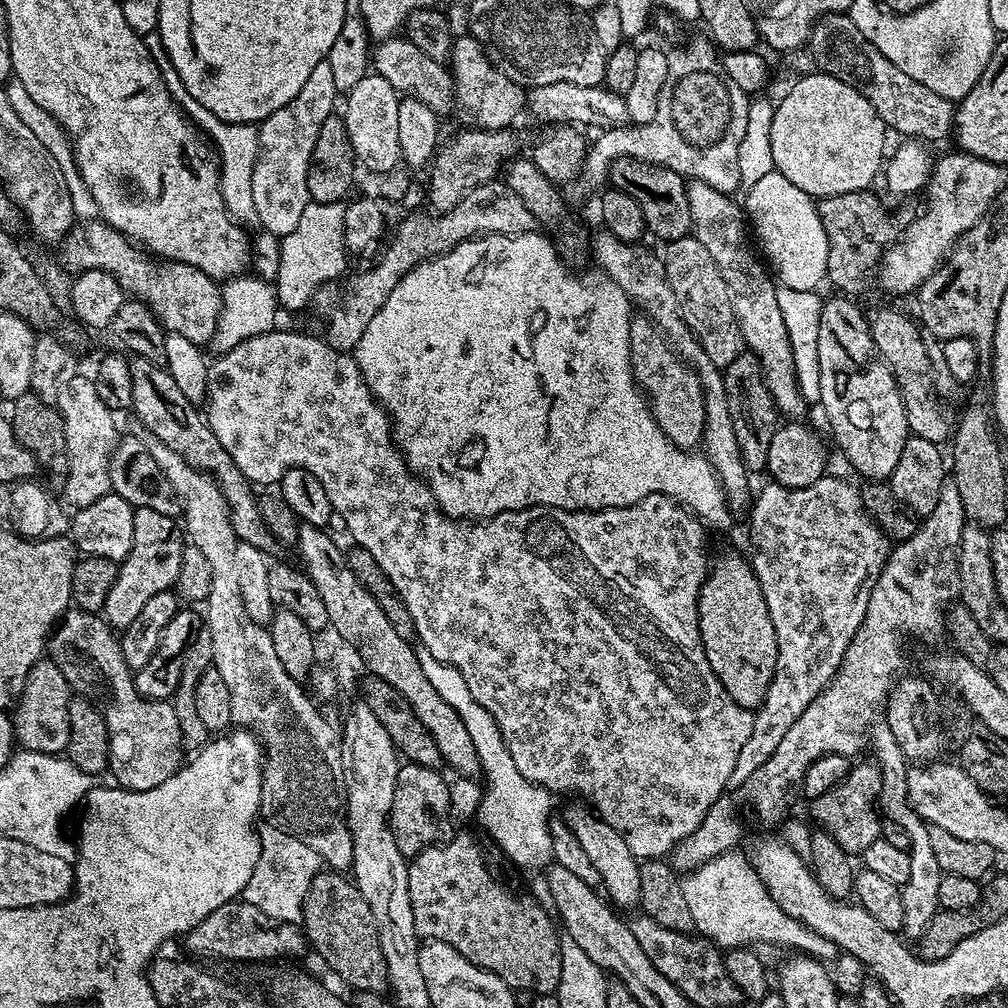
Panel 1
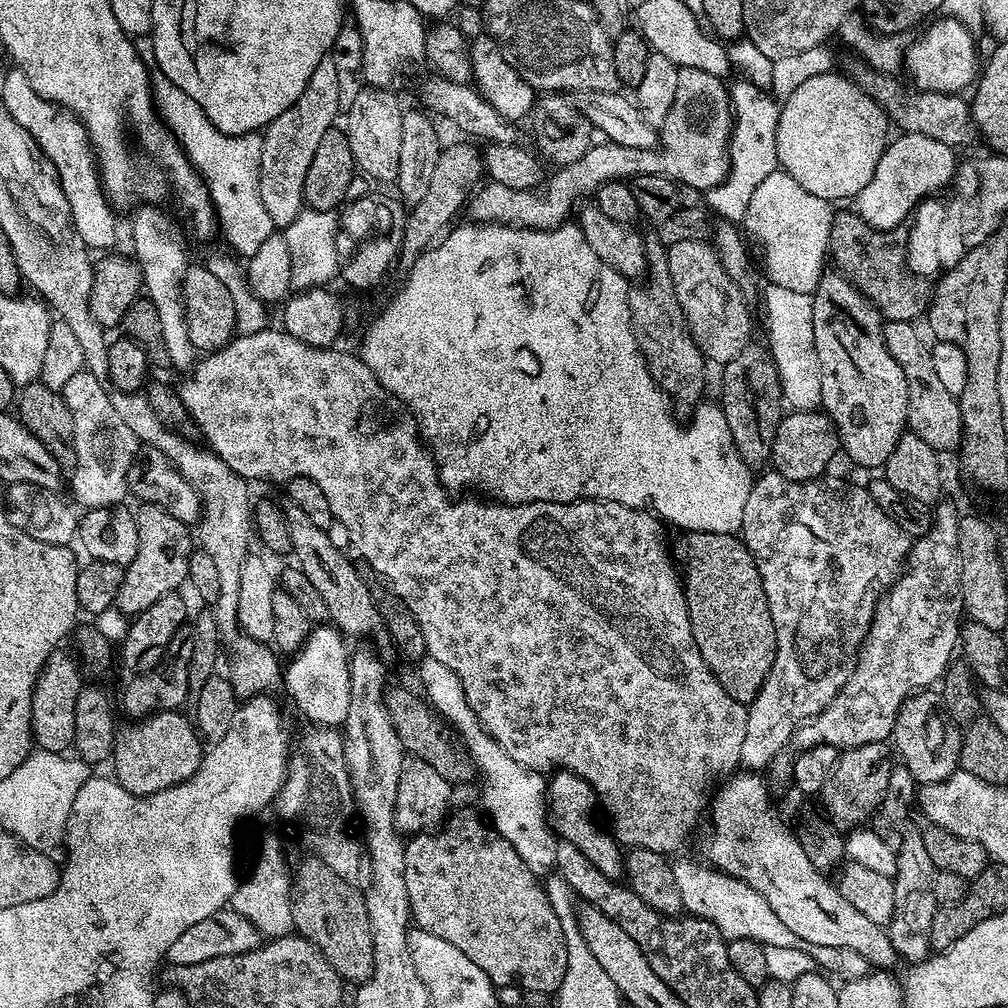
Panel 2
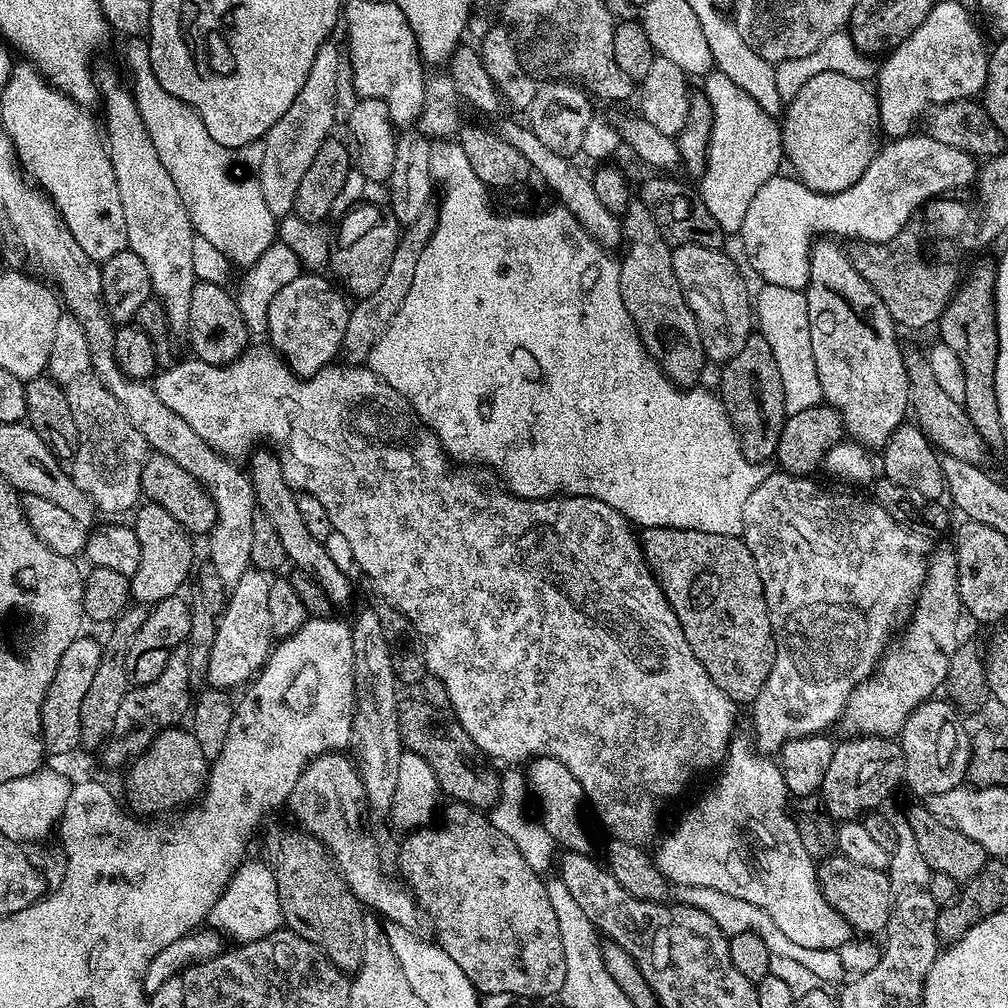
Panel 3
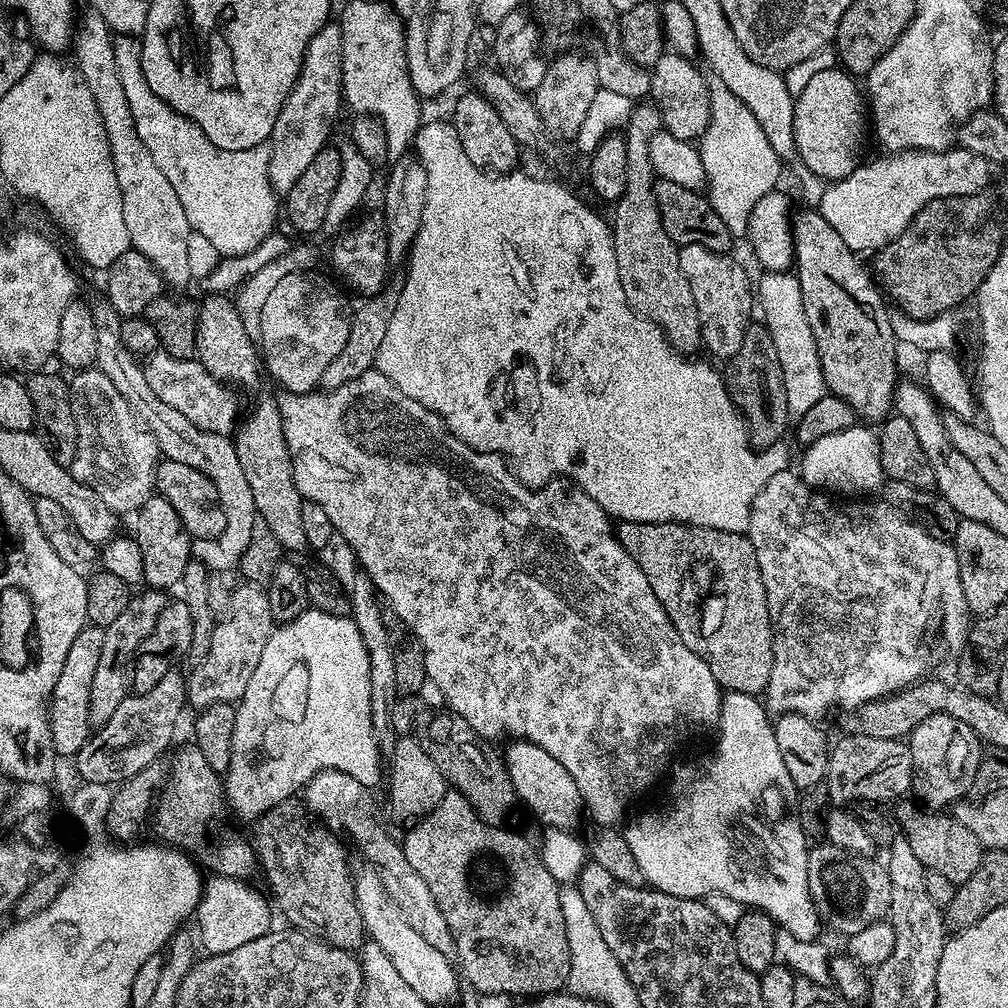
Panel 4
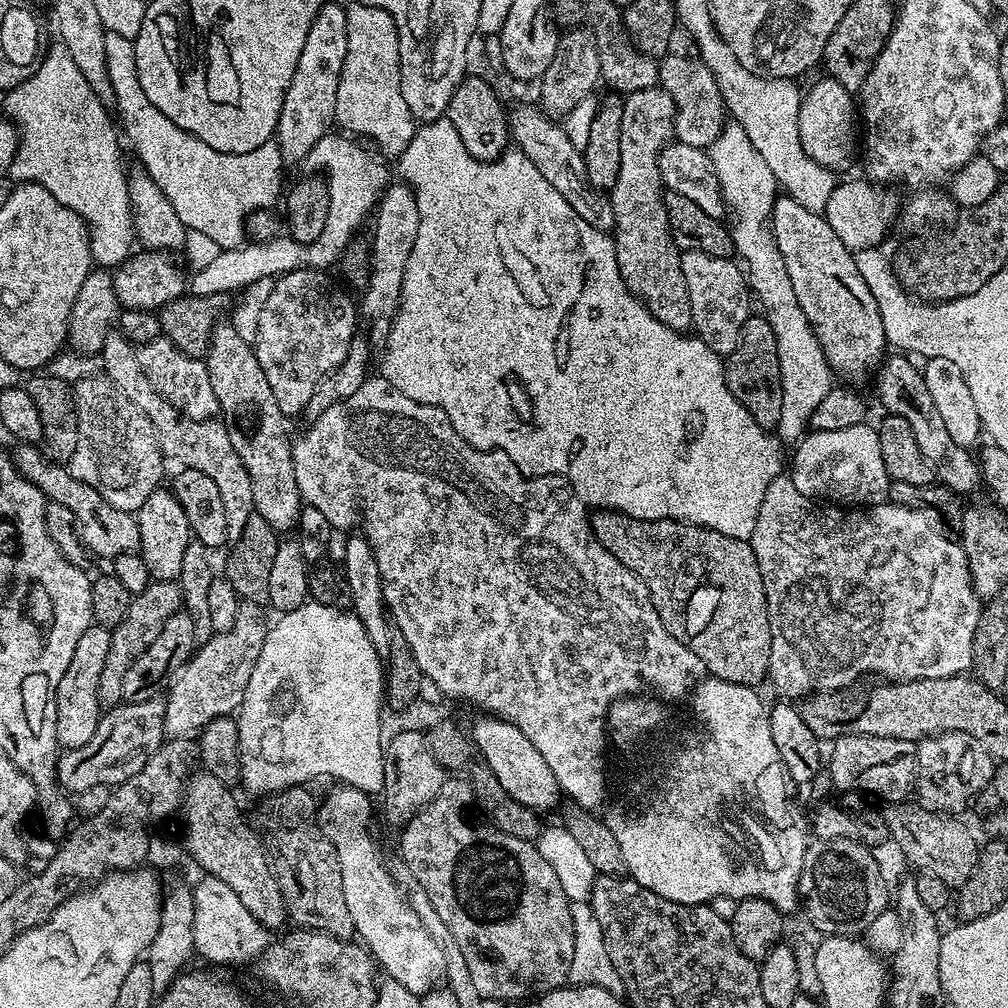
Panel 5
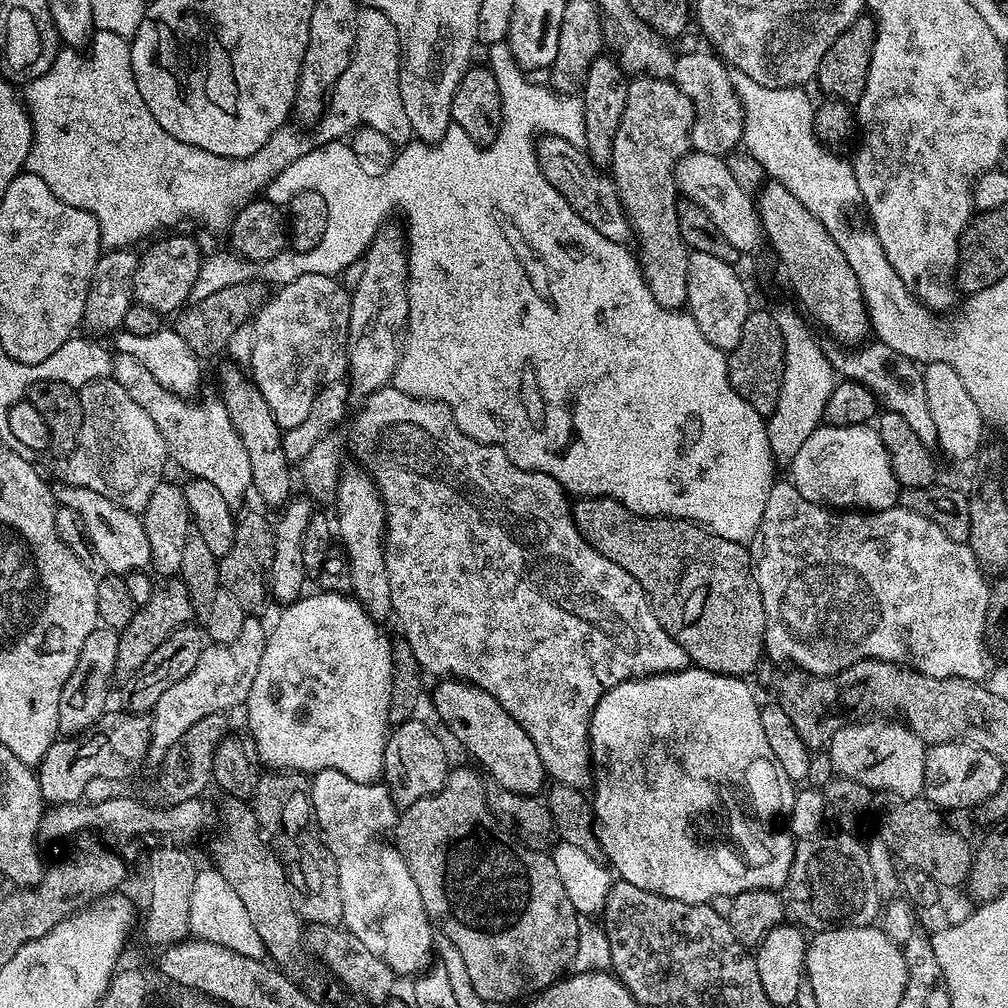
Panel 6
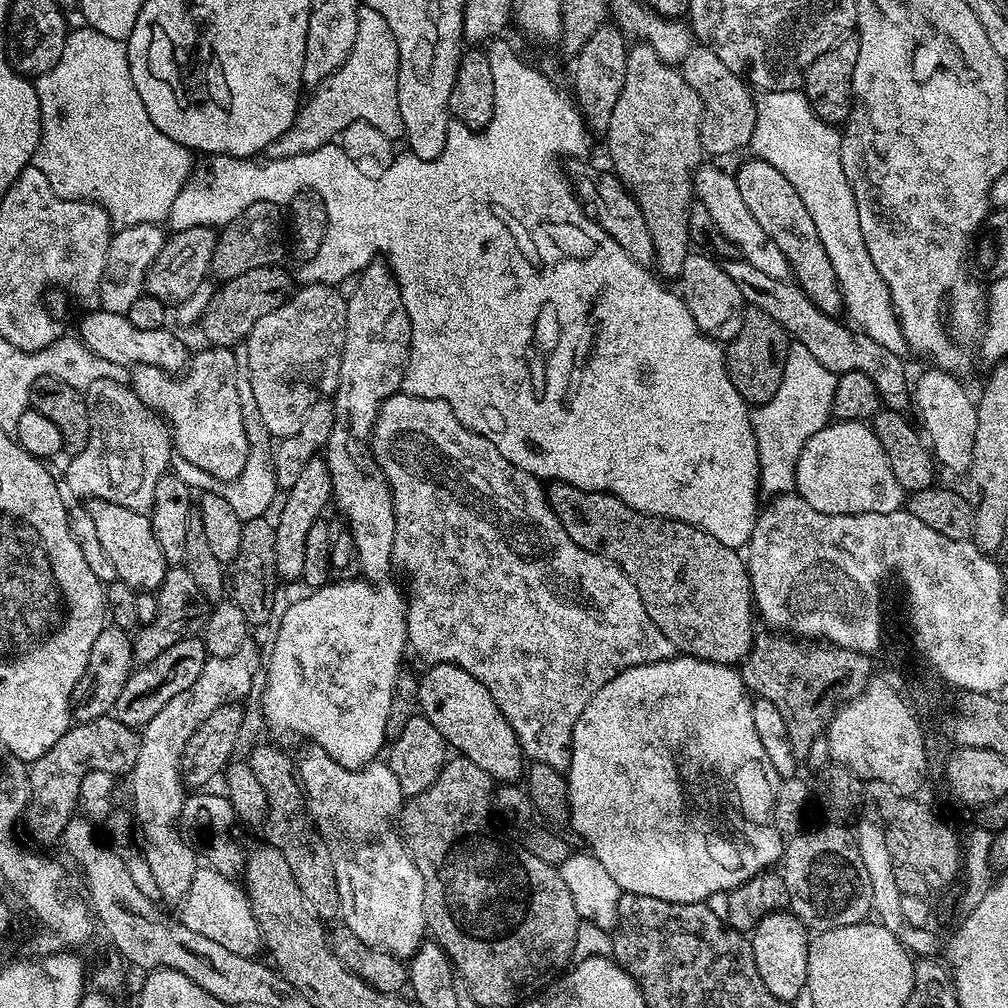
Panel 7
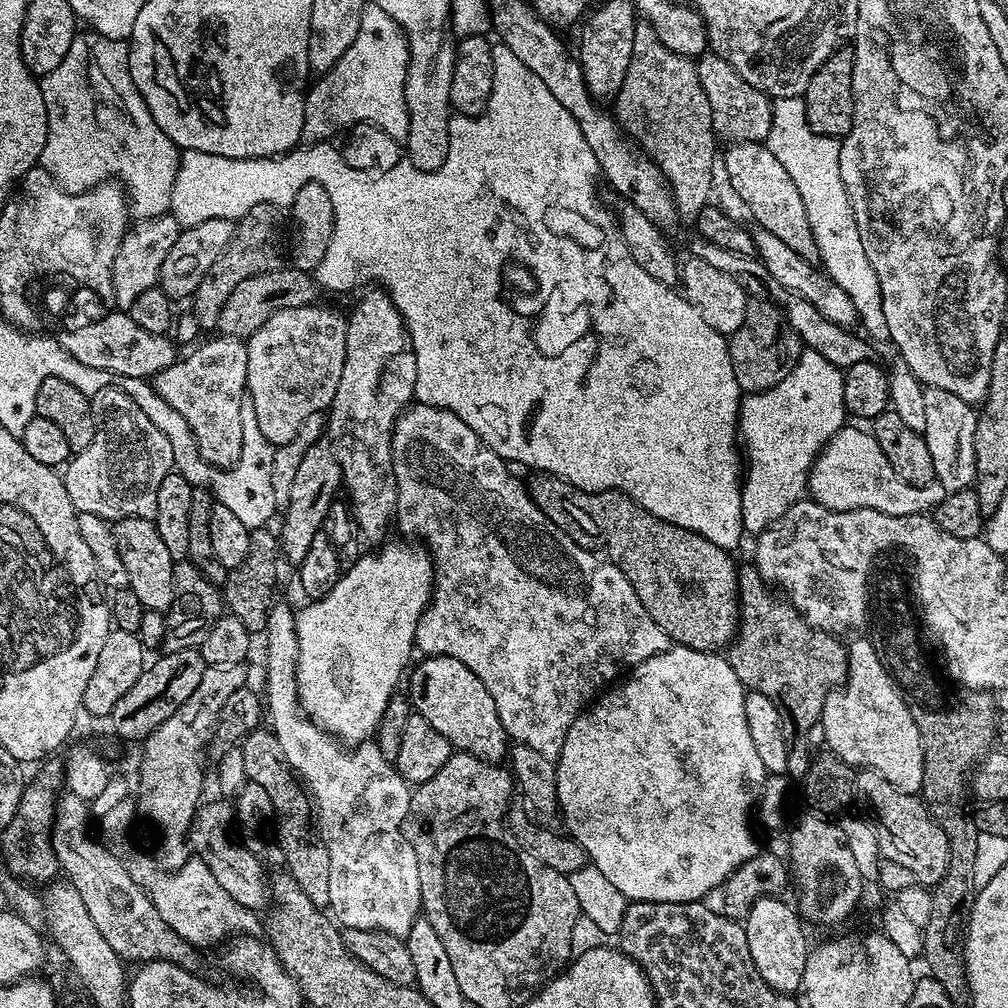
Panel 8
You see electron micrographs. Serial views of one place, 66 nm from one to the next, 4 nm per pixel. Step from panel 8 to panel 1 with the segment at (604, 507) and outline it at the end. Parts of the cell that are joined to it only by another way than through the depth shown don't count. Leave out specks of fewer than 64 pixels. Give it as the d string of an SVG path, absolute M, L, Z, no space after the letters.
M728 552L711 561L708 577L700 587L700 596L696 600L698 606L698 626L706 660L710 662L710 670L722 682L726 694L738 706L746 709L753 707L748 696L763 693L774 678L774 666L778 662L778 638L774 634L774 622L770 622L770 610L766 610L766 598L762 594L762 586L758 582L756 572L747 559L743 560L736 552Z

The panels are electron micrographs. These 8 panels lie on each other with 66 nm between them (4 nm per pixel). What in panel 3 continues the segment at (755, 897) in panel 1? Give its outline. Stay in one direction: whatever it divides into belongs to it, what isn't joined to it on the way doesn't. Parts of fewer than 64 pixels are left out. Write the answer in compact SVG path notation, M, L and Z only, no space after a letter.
M677 885L674 890L675 899L681 903L694 906L695 909L702 910L704 914L710 915L710 918L717 923L718 928L728 937L734 934L756 932L764 942L772 955L784 956L793 959L801 965L811 970L815 976L824 983L830 982L842 977L845 977L845 971L840 962L837 949L827 948L826 950L810 950L809 947L796 945L778 926L774 925L772 920L769 920L760 908L741 900L734 898L733 895L723 894L718 890L710 890L709 887L682 887Z

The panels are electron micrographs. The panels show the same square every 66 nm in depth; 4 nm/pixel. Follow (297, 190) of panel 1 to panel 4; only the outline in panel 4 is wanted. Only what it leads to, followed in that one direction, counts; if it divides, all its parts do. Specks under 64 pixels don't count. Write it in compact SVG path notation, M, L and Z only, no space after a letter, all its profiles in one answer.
M329 22L310 38L306 46L304 61L296 79L296 85L290 90L278 122L270 137L270 186L278 194L286 194L294 182L298 182L310 162L319 152L325 151L328 135L332 132L332 123L342 109L342 30L339 23Z

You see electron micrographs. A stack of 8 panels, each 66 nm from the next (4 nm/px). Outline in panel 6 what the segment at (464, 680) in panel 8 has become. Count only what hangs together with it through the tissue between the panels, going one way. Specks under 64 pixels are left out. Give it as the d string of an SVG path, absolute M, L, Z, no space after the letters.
M440 678L435 683L432 704L449 734L481 764L479 767L485 773L488 771L492 775L495 783L523 796L536 796L539 788L545 787L546 773L542 758L523 726L490 693L478 686L455 678Z

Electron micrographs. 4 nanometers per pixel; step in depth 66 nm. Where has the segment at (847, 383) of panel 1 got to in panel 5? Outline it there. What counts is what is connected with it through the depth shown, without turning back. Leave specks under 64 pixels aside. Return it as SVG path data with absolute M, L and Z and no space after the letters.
M787 194L777 195L772 207L770 227L782 254L782 262L786 262L786 274L790 274L790 283L794 285L798 306L802 306L802 314L806 314L833 373L840 375L841 372L844 376L875 373L885 359L884 348L887 349L889 343L886 330L882 330L882 314L878 314L878 302L874 302L874 294L870 294L862 274L858 274L853 249L847 248L842 238L834 234L834 226L830 226L827 215L806 210L806 206L794 202L794 198Z

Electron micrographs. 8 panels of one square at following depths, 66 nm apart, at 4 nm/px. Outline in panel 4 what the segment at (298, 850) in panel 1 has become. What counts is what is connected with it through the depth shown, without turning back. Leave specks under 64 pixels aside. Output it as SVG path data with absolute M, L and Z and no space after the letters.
M213 875L212 881L203 885L200 904L196 907L194 921L200 927L198 940L204 943L204 952L208 954L226 954L226 950L235 950L245 942L254 942L270 930L268 924L272 916L268 913L268 904L256 888L251 888L248 880L235 880L229 876Z

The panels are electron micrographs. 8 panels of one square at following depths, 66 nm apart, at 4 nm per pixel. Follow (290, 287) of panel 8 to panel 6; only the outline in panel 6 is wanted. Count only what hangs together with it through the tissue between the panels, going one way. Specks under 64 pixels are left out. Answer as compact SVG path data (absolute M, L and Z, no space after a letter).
M254 279L235 284L226 290L218 290L218 294L210 294L210 298L202 298L202 302L185 307L175 317L174 331L180 335L182 342L186 342L186 346L190 346L193 357L216 356L227 349L238 326L249 323L255 317L265 299L266 288L261 281Z

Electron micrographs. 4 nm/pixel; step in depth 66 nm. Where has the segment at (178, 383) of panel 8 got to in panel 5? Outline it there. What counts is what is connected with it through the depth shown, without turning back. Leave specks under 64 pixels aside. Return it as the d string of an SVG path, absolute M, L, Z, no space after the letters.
M113 330L106 338L102 350L98 354L99 363L102 365L103 375L111 380L150 422L156 431L165 457L169 461L177 460L177 465L202 470L202 474L210 474L214 486L222 493L222 502L226 502L226 526L228 527L229 541L235 542L242 534L246 520L250 518L254 509L254 493L250 490L250 474L246 474L246 466L234 454L234 446L230 446L230 434L225 430L219 419L192 420L181 414L177 408L170 406L154 386L150 386L150 378L142 374L142 366L138 366L136 348L119 330Z

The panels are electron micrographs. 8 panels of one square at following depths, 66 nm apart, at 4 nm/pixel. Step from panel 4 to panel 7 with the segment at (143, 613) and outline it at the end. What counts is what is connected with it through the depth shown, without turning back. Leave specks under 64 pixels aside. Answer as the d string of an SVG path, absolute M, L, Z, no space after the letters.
M182 566L169 567L154 595L157 610L152 624L143 625L132 636L132 659L137 665L154 662L154 658L158 658L162 650L174 646L174 642L184 640L187 636L196 636L206 619L206 601L200 595L198 586L194 586L194 578L190 578L190 574Z

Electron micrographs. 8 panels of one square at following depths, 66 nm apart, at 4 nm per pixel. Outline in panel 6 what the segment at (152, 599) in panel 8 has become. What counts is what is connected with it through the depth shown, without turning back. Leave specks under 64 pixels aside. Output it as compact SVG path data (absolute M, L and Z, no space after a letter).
M61 484L61 488L57 487L54 492L57 505L75 510L84 519L90 542L109 573L125 577L129 572L145 571L151 565L150 541L146 538L143 519L137 513L118 506L118 502L110 502L110 498L103 494L86 490L86 486Z

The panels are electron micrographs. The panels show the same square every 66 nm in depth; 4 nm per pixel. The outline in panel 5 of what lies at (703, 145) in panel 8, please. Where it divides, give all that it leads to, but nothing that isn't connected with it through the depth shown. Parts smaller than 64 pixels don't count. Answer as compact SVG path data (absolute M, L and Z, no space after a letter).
M662 87L629 92L622 100L622 163L618 182L610 190L614 206L614 239L618 270L629 292L644 303L647 315L658 318L676 332L689 331L693 311L682 274L682 249L676 245L666 214L666 191L659 174L659 156L676 131L674 98Z

